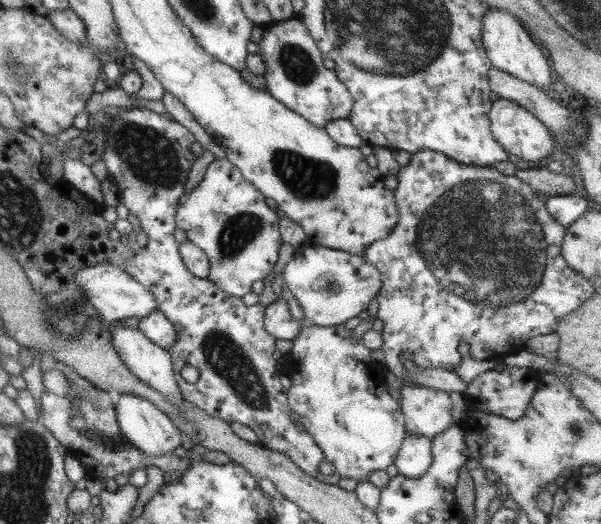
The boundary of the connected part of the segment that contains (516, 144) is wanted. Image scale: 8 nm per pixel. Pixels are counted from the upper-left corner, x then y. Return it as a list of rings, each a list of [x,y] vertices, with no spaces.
[[[498,98],[498,100],[491,103],[488,117],[493,138],[508,154],[516,155],[519,159],[527,162],[535,162],[550,155],[553,148],[552,134],[548,133],[545,125],[539,119],[536,119],[536,116],[528,113],[519,104]]]

